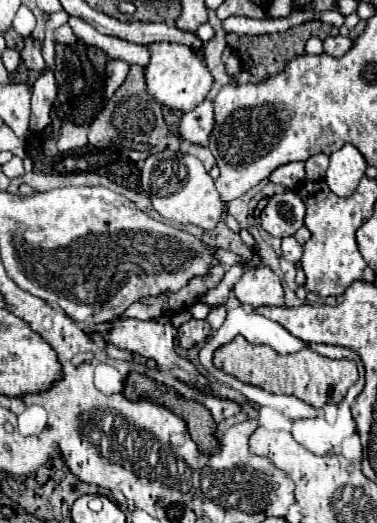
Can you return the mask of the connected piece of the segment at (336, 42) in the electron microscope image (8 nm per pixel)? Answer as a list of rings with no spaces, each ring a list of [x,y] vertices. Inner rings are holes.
[[[328,37],[324,39],[324,53],[326,55],[332,55],[332,57],[342,57],[346,55],[346,51],[354,45],[354,41],[350,37]]]

